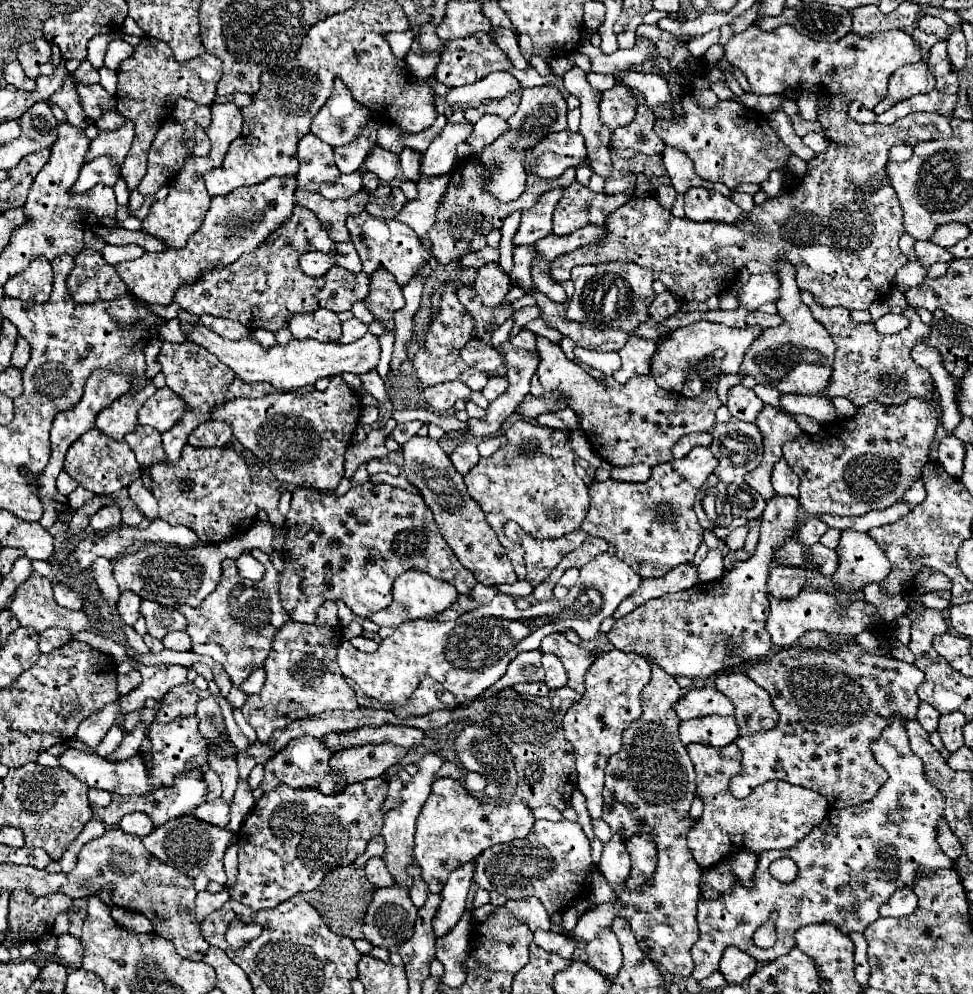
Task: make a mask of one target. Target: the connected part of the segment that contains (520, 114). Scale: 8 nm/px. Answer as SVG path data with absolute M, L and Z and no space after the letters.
M546 84L546 86L538 86L538 88L524 88L518 110L508 120L508 126L510 126L508 134L500 136L492 146L486 146L478 154L476 154L476 150L472 150L472 146L468 146L464 142L458 146L458 156L482 160L488 170L486 190L492 196L496 196L500 202L516 200L524 192L524 184L526 184L524 166L520 166L520 158L524 158L524 150L528 150L528 146L534 146L536 142L540 142L540 138L544 138L544 134L564 130L566 128L566 110L568 110L566 100L554 84Z

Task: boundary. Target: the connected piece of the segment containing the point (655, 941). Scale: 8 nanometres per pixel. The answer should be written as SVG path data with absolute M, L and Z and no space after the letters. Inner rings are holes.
M652 664L652 678L642 690L642 716L624 730L622 748L618 754L608 758L606 766L602 820L612 828L612 840L604 846L598 870L608 880L616 900L592 906L584 916L580 916L572 932L584 942L590 942L598 930L610 928L612 920L622 916L630 922L640 950L654 964L662 964L674 976L690 976L694 970L690 948L698 940L696 904L700 900L698 882L702 868L696 866L686 846L686 834L692 828L688 810L694 800L696 774L686 754L686 746L678 738L680 718L672 710L680 696L682 688L678 682ZM640 832L654 838L658 864L646 884L632 890L626 886L630 876L626 840Z

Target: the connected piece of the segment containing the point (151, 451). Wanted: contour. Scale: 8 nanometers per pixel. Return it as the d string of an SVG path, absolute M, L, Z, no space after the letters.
M138 426L134 432L126 434L124 440L134 450L136 460L142 468L152 466L154 462L160 462L166 456L164 448L162 448L160 432L152 430L152 426Z

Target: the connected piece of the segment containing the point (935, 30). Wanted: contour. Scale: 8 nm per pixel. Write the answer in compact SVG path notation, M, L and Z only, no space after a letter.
M922 16L918 20L918 28L922 32L928 32L928 34L936 34L938 38L946 40L948 38L948 26L940 20L940 18L934 18L934 16Z

